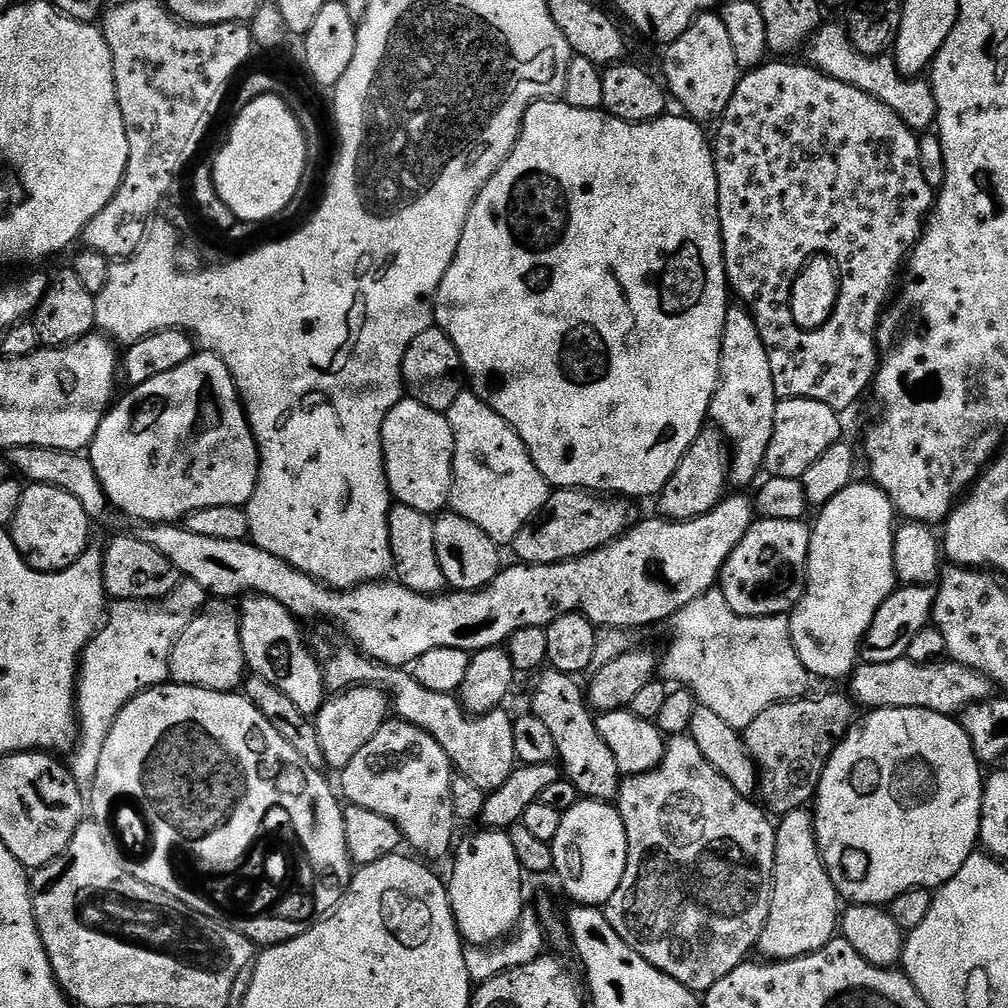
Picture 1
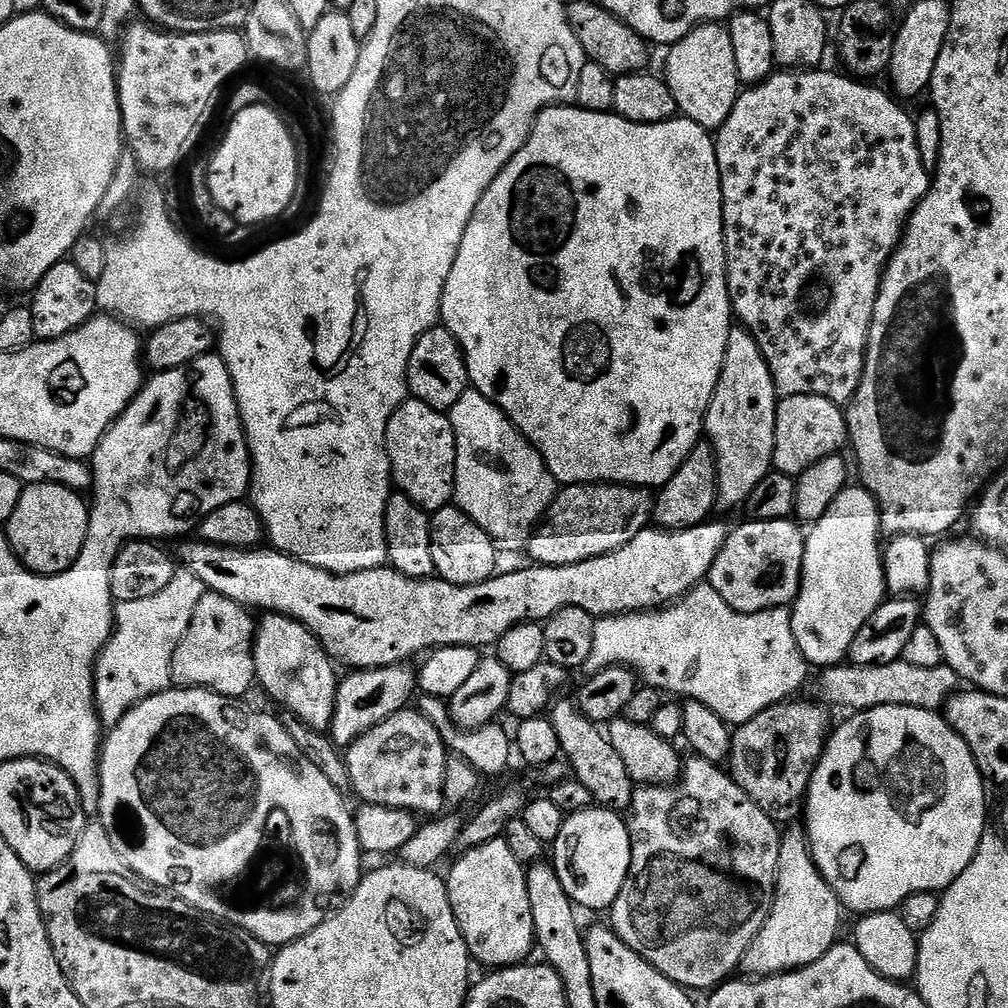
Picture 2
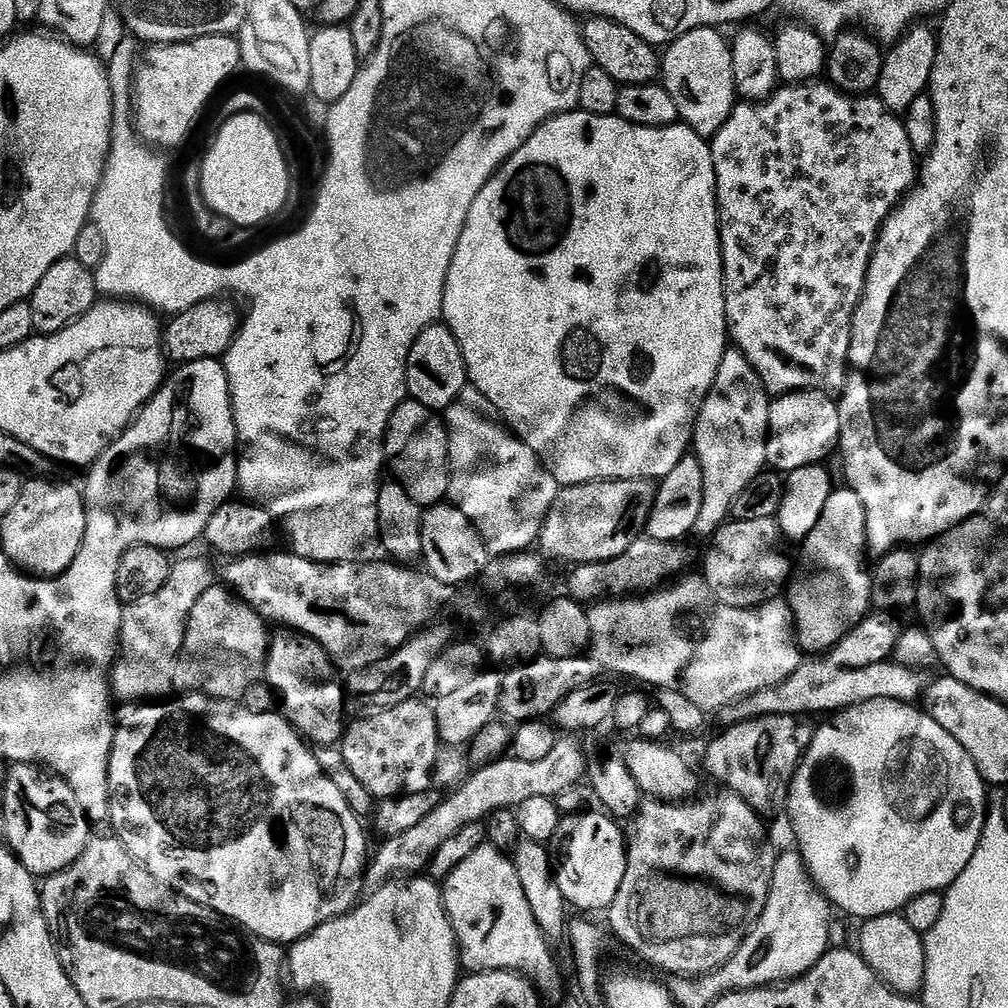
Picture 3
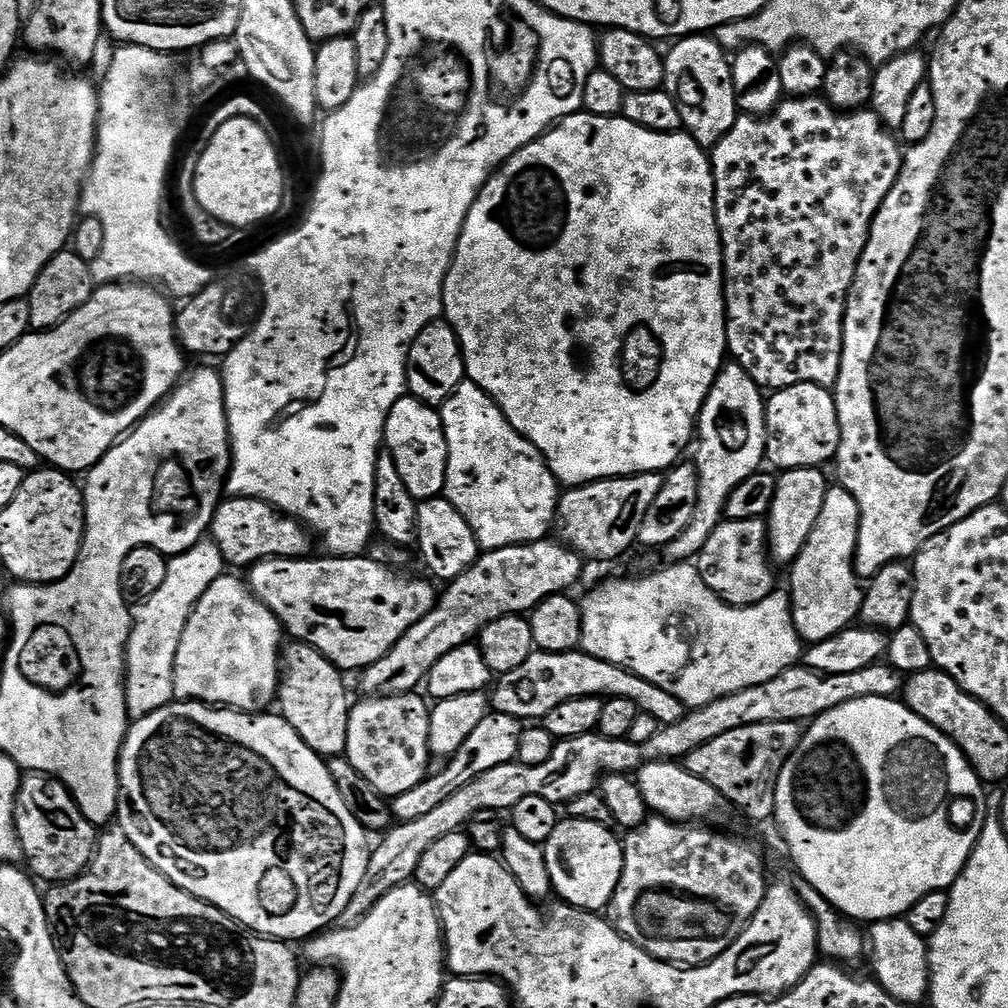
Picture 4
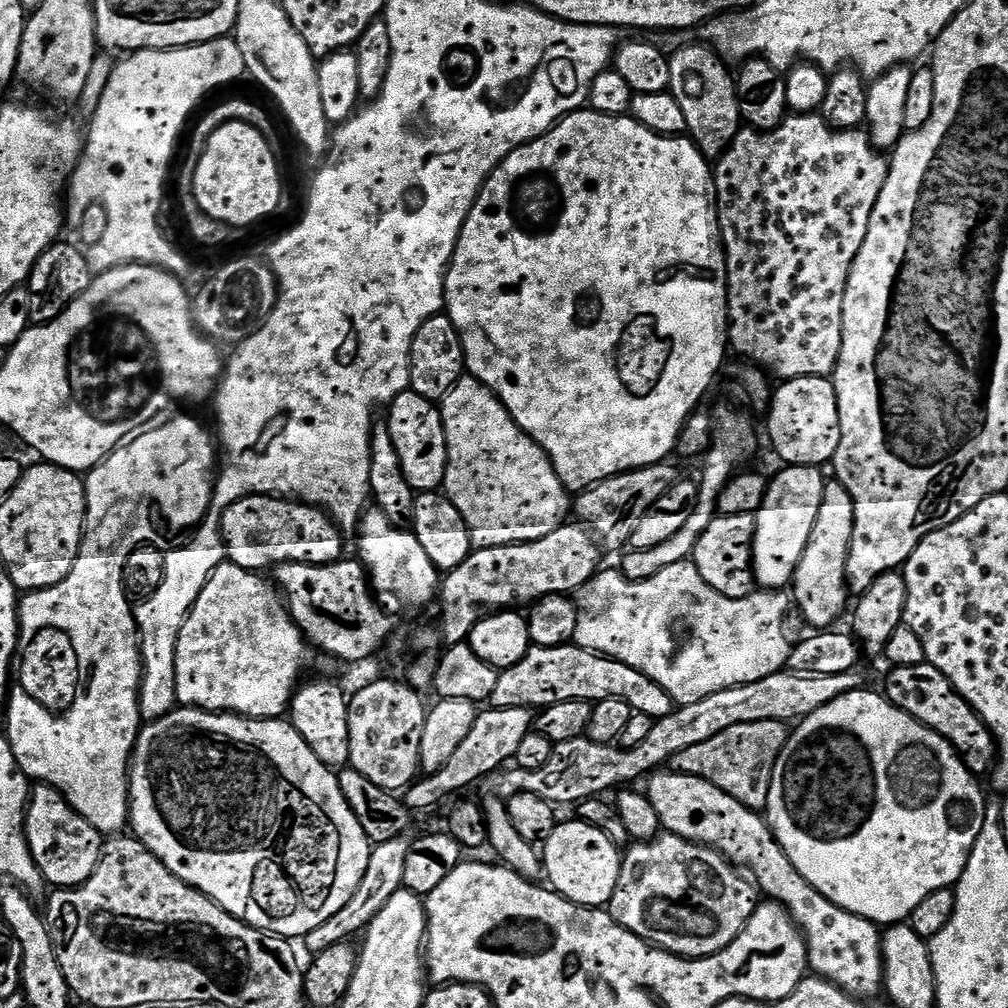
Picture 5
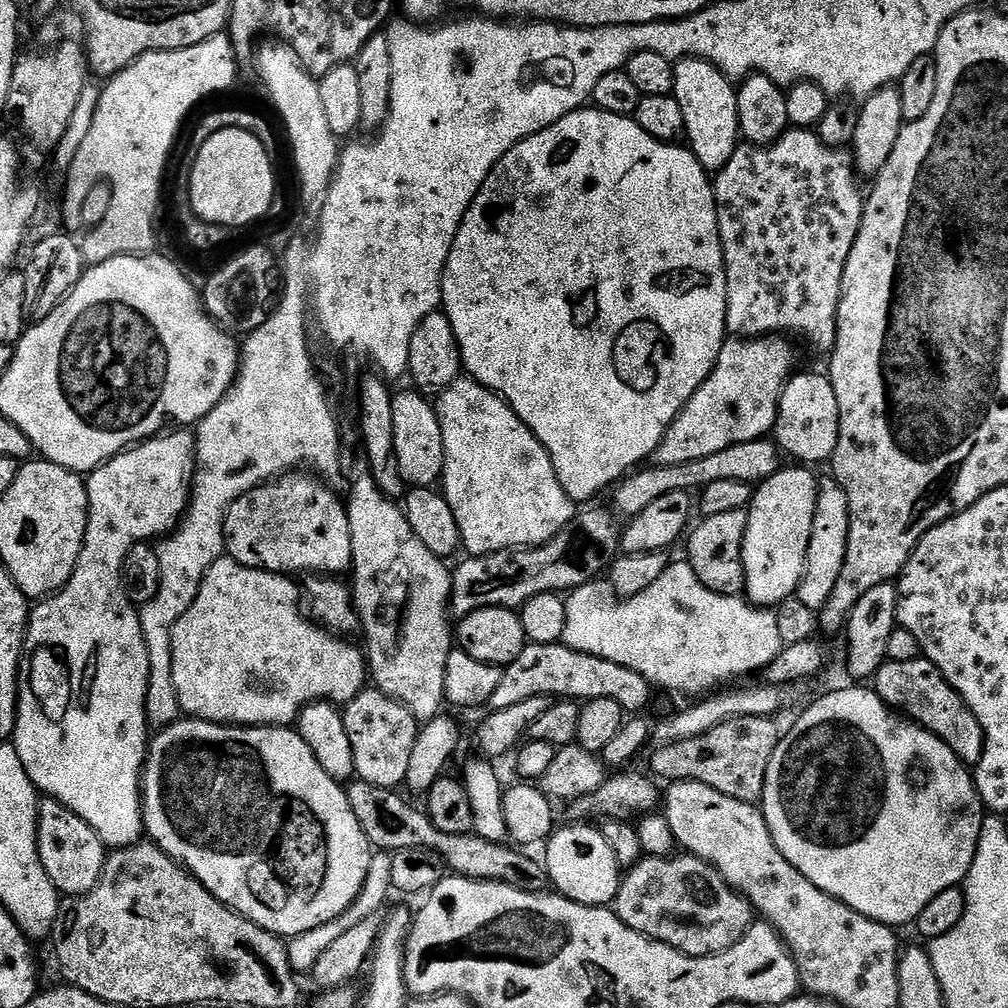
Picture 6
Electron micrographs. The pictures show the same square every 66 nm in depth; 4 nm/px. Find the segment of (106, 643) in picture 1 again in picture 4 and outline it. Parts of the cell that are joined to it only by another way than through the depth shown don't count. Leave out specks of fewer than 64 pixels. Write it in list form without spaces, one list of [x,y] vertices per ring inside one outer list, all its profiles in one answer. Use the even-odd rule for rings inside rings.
[[[180,552],[171,557],[162,586],[158,586],[148,600],[131,605],[132,629],[124,655],[124,689],[128,715],[132,720],[146,718],[146,714],[154,714],[154,710],[162,710],[162,706],[176,700],[174,658],[178,654],[182,630],[186,630],[186,622],[190,622],[190,614],[202,591],[200,568],[192,558],[192,552]]]

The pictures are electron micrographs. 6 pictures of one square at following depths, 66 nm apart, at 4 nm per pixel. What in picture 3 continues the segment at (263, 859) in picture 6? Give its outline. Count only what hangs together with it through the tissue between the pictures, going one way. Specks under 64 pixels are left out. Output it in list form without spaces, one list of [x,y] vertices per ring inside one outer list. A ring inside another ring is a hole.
[[[180,694],[163,702],[152,702],[147,706],[136,706],[128,717],[119,721],[116,737],[112,743],[110,766],[108,767],[108,785],[110,786],[110,810],[108,820],[112,824],[111,831],[130,850],[135,860],[143,864],[145,870],[154,874],[158,882],[170,886],[186,898],[222,914],[233,924],[240,925],[255,936],[264,940],[273,940],[281,946],[291,946],[303,936],[308,936],[318,926],[336,916],[343,916],[357,903],[360,892],[360,880],[366,876],[366,861],[370,856],[368,840],[364,837],[361,817],[356,816],[350,806],[346,806],[346,798],[322,774],[322,766],[318,766],[315,751],[306,743],[303,736],[284,719],[279,711],[251,712],[248,708],[239,708],[239,703],[230,700],[213,700],[203,694]],[[282,822],[288,828],[288,836],[284,848],[276,848],[276,840],[272,840],[272,823]]]

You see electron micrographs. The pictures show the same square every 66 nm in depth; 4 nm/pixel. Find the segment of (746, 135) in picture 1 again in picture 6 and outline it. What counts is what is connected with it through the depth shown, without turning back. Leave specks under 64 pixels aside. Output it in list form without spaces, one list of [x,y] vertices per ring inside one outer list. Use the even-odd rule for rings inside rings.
[[[789,127],[788,131],[782,133],[778,139],[772,144],[750,144],[741,143],[734,150],[734,158],[730,158],[730,162],[726,162],[726,166],[721,168],[714,176],[714,191],[716,194],[716,213],[718,214],[718,230],[720,231],[720,241],[722,242],[722,250],[724,251],[724,269],[726,270],[726,282],[728,283],[728,330],[733,337],[736,338],[759,338],[769,334],[788,334],[784,332],[801,332],[818,351],[824,354],[831,353],[836,346],[836,315],[838,314],[838,306],[840,305],[840,295],[842,294],[842,278],[846,270],[846,262],[850,258],[850,250],[854,250],[854,242],[858,238],[858,230],[862,226],[862,218],[864,217],[864,202],[866,199],[865,189],[860,189],[860,184],[856,181],[858,177],[857,169],[854,167],[854,157],[851,151],[842,148],[828,148],[826,142],[822,142],[815,131],[807,128]]]

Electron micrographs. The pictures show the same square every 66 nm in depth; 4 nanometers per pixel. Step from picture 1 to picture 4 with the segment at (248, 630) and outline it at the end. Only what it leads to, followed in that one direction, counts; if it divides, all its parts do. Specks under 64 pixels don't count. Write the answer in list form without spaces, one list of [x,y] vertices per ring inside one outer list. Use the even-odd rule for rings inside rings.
[[[292,642],[289,645],[282,652],[278,681],[279,715],[294,726],[298,738],[302,738],[310,750],[325,758],[342,756],[346,750],[346,726],[350,711],[348,688],[344,685],[345,673],[308,644]]]

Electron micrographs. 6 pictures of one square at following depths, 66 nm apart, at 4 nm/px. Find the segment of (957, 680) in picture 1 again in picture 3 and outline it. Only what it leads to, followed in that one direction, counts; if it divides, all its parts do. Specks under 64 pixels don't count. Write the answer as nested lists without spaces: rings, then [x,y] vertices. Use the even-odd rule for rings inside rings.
[[[808,658],[800,663],[798,670],[786,682],[782,682],[776,688],[760,690],[758,694],[748,696],[745,700],[737,700],[730,707],[720,709],[718,719],[721,720],[721,725],[731,726],[753,720],[759,716],[804,716],[805,714],[812,714],[808,712],[835,714],[844,711],[845,708],[858,706],[862,702],[874,702],[875,700],[897,700],[903,704],[912,704],[923,697],[925,687],[925,673],[906,670],[906,666],[896,663],[893,659],[877,662],[875,666],[862,666],[862,670],[846,670],[842,666],[834,666],[827,658]]]

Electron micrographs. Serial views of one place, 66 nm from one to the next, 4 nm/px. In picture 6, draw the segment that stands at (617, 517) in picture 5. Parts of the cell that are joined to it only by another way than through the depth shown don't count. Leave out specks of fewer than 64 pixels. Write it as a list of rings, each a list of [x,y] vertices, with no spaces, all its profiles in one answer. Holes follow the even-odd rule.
[[[765,438],[735,444],[718,454],[710,454],[710,458],[698,458],[698,462],[682,462],[682,466],[644,466],[615,485],[611,493],[613,494],[611,507],[617,517],[631,518],[642,514],[642,510],[646,510],[650,502],[658,502],[662,494],[691,493],[692,488],[702,490],[710,486],[710,482],[719,482],[722,478],[738,478],[740,482],[759,486],[762,481],[768,480],[774,473],[780,471],[782,467],[780,459],[782,453],[779,447],[771,439]]]

